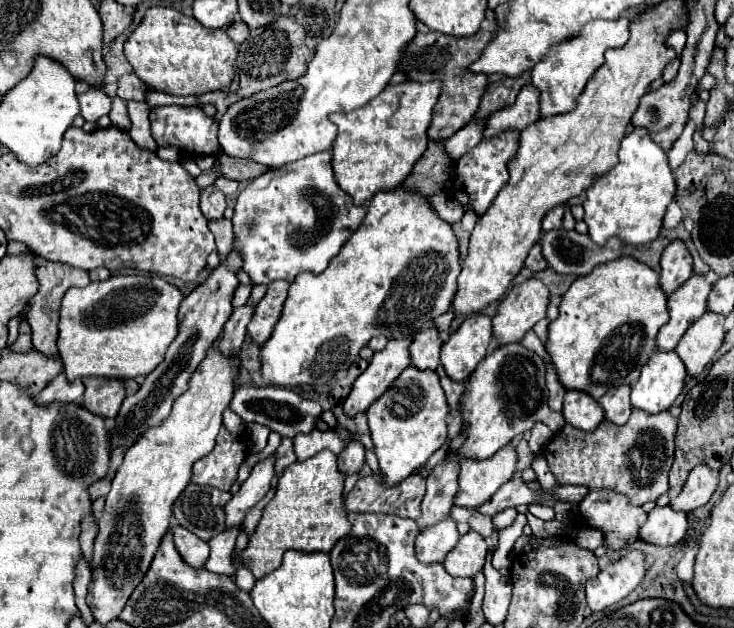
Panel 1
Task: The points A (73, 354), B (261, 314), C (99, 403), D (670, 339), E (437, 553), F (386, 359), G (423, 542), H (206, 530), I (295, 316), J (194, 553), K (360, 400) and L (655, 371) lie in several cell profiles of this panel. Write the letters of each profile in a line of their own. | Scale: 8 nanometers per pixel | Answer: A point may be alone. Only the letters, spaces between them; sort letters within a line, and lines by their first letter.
A
B
C
D
E G
F K
H
I
J
L

